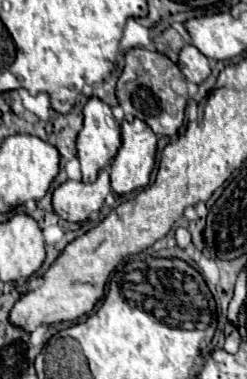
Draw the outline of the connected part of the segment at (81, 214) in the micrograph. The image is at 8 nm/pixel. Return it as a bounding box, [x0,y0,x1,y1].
[52,170,110,222]

